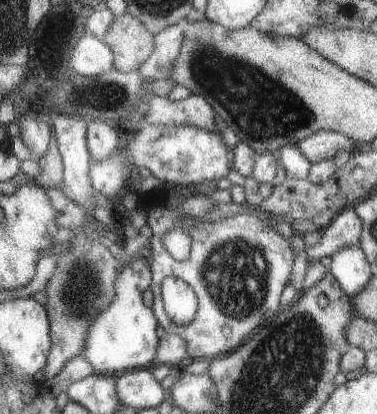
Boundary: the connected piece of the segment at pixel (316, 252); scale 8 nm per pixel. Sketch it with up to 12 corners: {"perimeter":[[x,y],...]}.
{"perimeter":[[342,210],[305,247],[308,259],[332,256],[358,246],[361,222]]}

